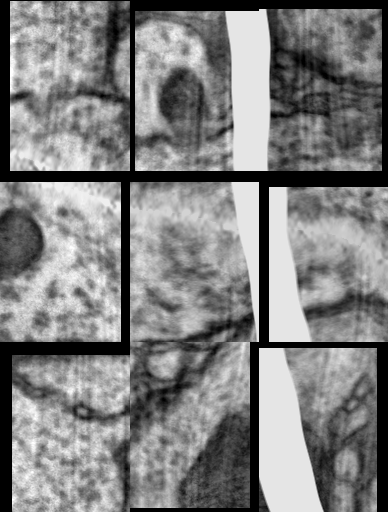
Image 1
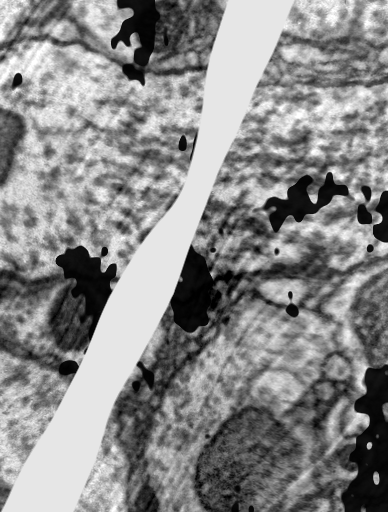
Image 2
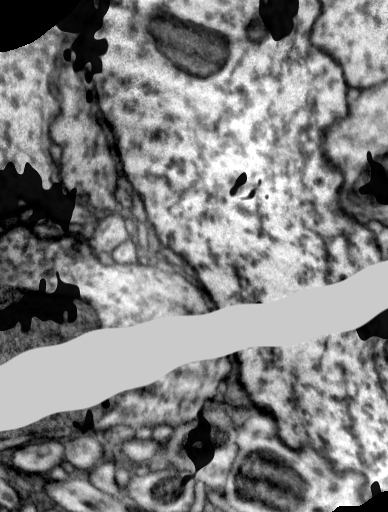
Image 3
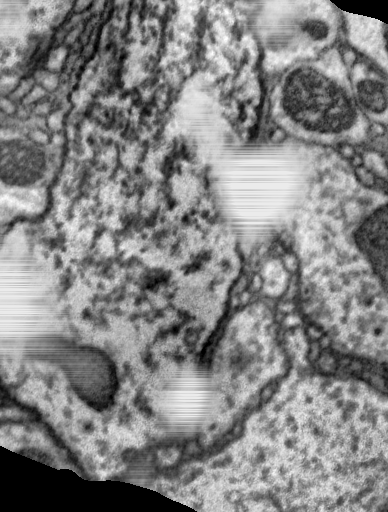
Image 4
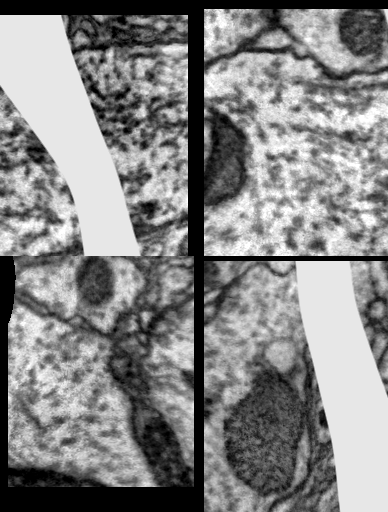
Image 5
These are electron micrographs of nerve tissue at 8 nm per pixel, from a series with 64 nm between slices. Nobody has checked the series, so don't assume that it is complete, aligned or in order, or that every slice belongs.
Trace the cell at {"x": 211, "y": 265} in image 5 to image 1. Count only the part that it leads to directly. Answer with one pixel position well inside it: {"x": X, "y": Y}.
{"x": 220, "y": 338}

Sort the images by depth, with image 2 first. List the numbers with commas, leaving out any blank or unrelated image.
2, 5, 4, 1, 3

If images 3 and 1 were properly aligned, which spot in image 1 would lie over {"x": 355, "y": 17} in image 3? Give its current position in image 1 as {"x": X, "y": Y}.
{"x": 45, "y": 67}

